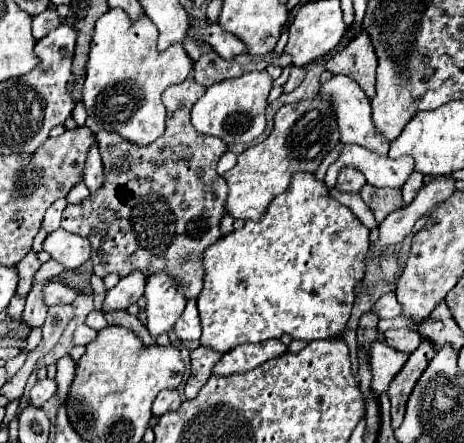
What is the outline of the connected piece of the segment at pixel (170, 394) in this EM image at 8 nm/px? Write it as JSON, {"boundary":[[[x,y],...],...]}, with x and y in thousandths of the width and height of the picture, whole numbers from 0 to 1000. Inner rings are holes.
{"boundary":[[[351,880],[330,907],[330,939],[343,944],[356,930],[377,930],[390,916],[390,894],[381,880]]]}

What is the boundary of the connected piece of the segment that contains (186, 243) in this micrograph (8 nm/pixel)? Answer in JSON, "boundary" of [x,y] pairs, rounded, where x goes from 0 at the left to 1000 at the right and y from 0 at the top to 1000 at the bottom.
{"boundary":[[[416,176],[377,190],[351,208],[351,235],[360,244],[360,289],[356,302],[325,330],[282,330],[269,312],[239,298],[209,302],[209,330],[222,357],[226,415],[209,438],[196,438],[175,460],[144,465],[136,479],[131,515],[144,524],[183,533],[196,542],[196,587],[209,623],[231,623],[239,614],[274,623],[287,609],[308,609],[313,619],[338,619],[360,609],[386,641],[386,655],[403,673],[425,673],[438,646],[438,564],[476,537],[476,492],[485,483],[481,465],[489,456],[489,411],[468,393],[468,366],[489,343],[489,325],[476,312],[429,302],[412,284],[412,244],[442,212],[442,199]]]}

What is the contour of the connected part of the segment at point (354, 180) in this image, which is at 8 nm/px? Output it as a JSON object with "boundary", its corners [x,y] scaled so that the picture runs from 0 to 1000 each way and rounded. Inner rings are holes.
{"boundary":[[[739,379],[731,388],[731,402],[726,402],[726,429],[739,429],[739,433],[774,433],[787,415],[787,402],[774,384],[761,384],[761,379]]]}

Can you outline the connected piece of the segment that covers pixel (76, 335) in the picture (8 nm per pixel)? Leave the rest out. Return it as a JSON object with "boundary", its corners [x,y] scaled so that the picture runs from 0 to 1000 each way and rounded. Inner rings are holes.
{"boundary":[[[170,731],[166,745],[157,749],[157,777],[162,781],[188,781],[205,758],[209,758],[209,749],[200,740],[192,740],[183,731]]]}

